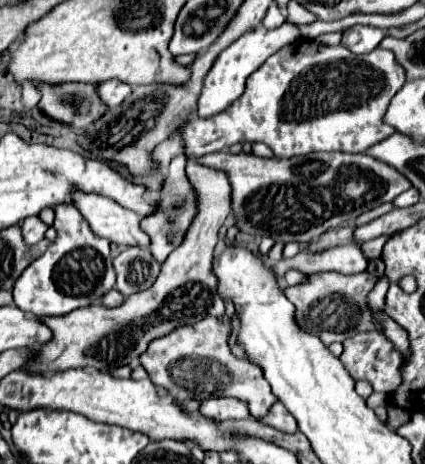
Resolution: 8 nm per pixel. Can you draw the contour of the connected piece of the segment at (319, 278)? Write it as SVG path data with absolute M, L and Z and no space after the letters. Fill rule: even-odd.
M321 272L313 274L301 286L285 288L291 302L297 306L297 322L301 328L315 332L327 346L333 342L345 342L347 338L355 336L357 332L383 332L395 348L403 354L405 360L409 359L409 338L405 330L389 318L385 312L373 312L367 304L367 294L373 290L377 278L369 272L361 274L339 274L339 272Z

